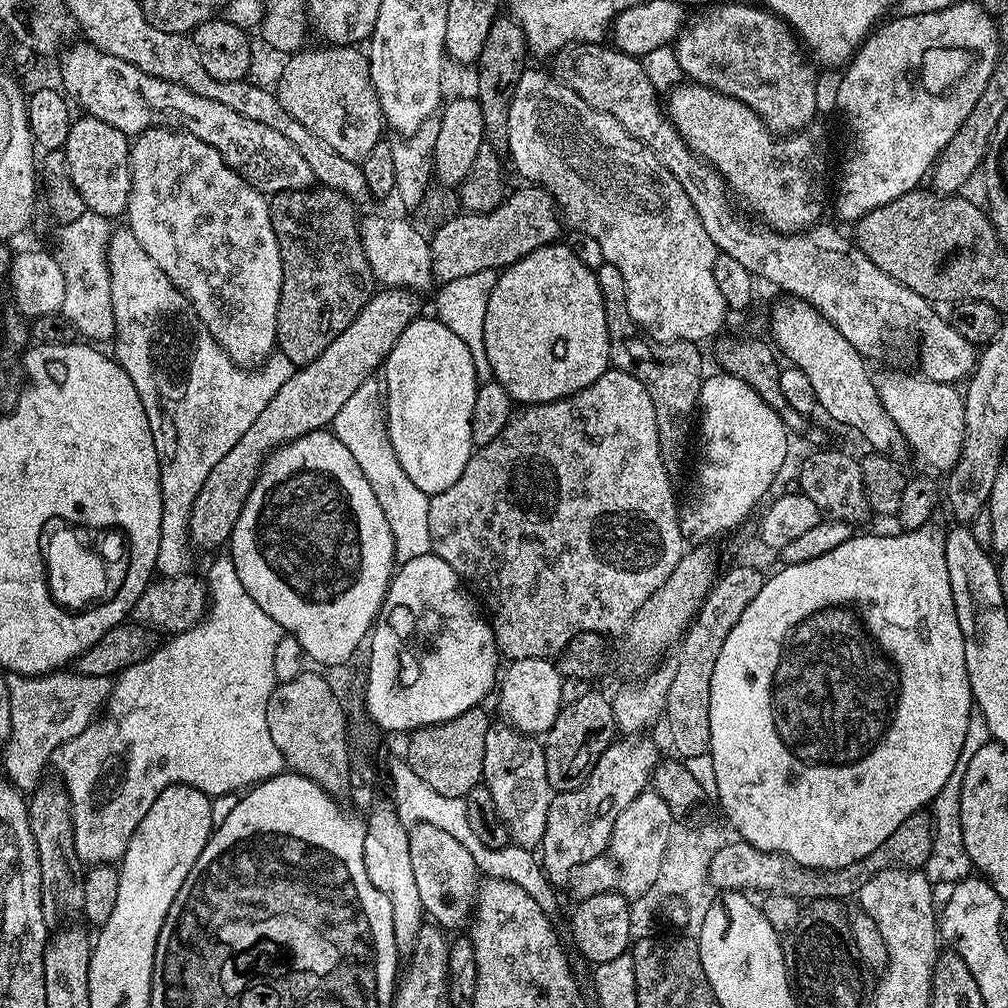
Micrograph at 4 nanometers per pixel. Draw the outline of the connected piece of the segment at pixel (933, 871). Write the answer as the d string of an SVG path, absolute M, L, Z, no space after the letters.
M973 710L970 714L970 726L966 726L966 742L962 742L962 754L958 754L958 764L954 766L954 774L950 774L950 782L946 782L946 786L942 786L942 790L933 798L930 805L933 845L930 849L930 856L923 864L922 870L933 885L945 884L945 886L951 886L959 884L961 880L966 880L973 875L973 862L966 850L962 820L959 818L960 799L962 798L963 774L967 768L967 763L988 741L990 741L990 737L986 719L980 711Z

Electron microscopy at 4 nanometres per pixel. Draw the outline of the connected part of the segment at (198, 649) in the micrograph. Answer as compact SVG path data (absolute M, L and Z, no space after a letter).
M224 554L209 566L206 583L210 603L203 620L198 621L190 630L177 632L171 638L165 639L168 641L157 652L156 649L149 651L143 660L119 673L112 685L112 693L108 695L108 703L100 715L93 720L90 727L82 730L82 734L78 734L78 738L65 742L64 746L52 756L51 763L54 768L56 764L57 770L60 771L59 779L68 789L74 826L74 850L81 865L115 865L123 860L126 846L130 846L130 838L134 838L134 830L138 830L138 822L146 818L146 810L154 806L154 798L158 798L158 794L162 794L162 790L170 786L175 784L194 786L209 798L217 798L216 796L224 796L227 792L239 793L241 790L247 790L285 771L282 750L274 746L274 738L270 738L270 726L266 726L266 706L270 702L270 694L278 683L274 674L274 649L278 647L282 629L278 626L278 622L274 622L274 618L270 618L270 614L266 614L266 610L262 610L262 606L258 606L258 602L254 602L254 598L250 598L250 594L246 594L246 586L242 586L242 578L238 578L238 570L234 570L231 555Z

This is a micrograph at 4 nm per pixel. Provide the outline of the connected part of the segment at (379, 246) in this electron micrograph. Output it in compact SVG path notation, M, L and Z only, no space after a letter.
M368 216L359 221L360 241L370 262L373 281L389 288L406 288L417 294L434 284L432 245L414 225L400 216Z

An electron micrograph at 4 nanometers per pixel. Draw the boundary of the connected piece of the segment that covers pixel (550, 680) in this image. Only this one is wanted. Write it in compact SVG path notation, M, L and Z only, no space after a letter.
M522 658L511 661L507 666L509 668L505 672L503 669L498 680L503 719L520 732L544 734L554 726L555 719L566 703L565 677L560 675L559 667L551 659Z

